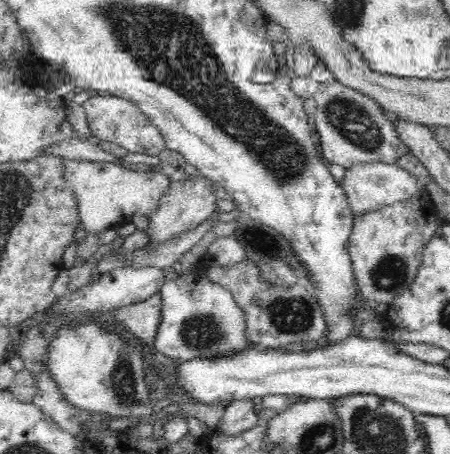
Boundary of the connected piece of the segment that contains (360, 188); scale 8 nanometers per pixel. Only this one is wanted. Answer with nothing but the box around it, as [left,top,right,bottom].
[343,162,425,216]

